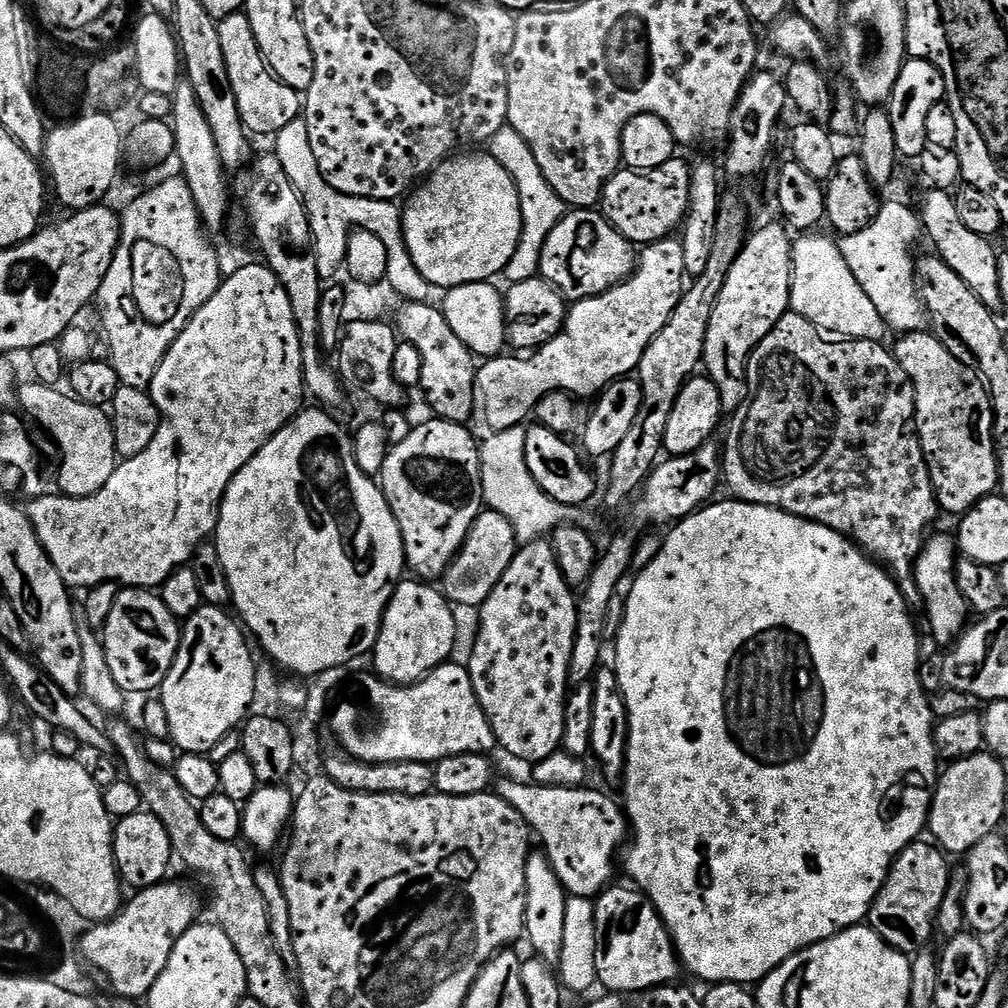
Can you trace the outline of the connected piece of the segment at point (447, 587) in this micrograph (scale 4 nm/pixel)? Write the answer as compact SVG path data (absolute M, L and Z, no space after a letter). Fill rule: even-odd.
M491 510L481 511L474 522L466 542L461 546L460 553L452 559L452 564L442 577L442 591L453 605L472 606L479 608L490 598L494 586L506 574L510 562L518 551L514 526L502 514Z

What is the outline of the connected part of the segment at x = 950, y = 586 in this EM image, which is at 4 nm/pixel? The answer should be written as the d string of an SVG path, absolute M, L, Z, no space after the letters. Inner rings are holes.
M929 535L924 542L920 557L916 559L916 585L920 590L920 600L928 611L930 628L935 640L942 646L949 647L959 639L959 635L967 627L970 609L968 599L965 598L956 581L956 567L958 565L958 544L948 536Z

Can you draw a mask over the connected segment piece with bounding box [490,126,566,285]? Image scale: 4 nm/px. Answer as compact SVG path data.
M506 126L494 134L490 141L490 154L510 174L514 186L518 190L518 202L522 210L522 234L518 246L514 250L514 258L504 268L503 279L508 279L509 285L527 280L537 279L540 271L540 259L542 258L542 246L546 246L546 238L550 238L550 230L558 226L558 222L566 214L566 206L558 194L554 194L554 186L546 182L546 174L542 174L542 166L538 166L538 158L526 146L522 134L511 126Z

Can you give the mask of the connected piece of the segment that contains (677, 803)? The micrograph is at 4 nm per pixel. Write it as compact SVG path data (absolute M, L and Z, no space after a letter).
M735 498L727 499L721 504L709 503L679 521L673 527L676 529L668 537L663 537L660 553L639 569L640 573L637 574L636 581L628 592L628 601L623 601L624 619L614 639L616 681L620 684L620 692L624 696L624 705L628 711L628 755L622 777L622 785L624 784L622 804L626 809L631 835L633 837L636 835L636 841L628 852L628 872L633 880L631 883L643 892L658 910L660 919L664 921L664 927L668 929L668 934L672 938L672 945L676 948L681 965L687 971L689 968L694 975L708 980L709 985L756 986L796 952L801 952L803 948L809 948L812 944L829 940L831 936L837 936L839 932L867 921L868 912L886 882L892 863L899 858L902 850L906 850L921 839L922 833L928 827L928 815L932 809L936 782L942 768L936 754L932 708L928 705L928 696L924 693L923 682L920 681L920 636L916 633L916 624L912 621L911 614L908 613L909 601L901 594L895 579L873 557L865 554L847 536L834 531L833 528L816 524L813 520L804 520L801 516L784 512L780 508L767 508L764 504L745 504L743 500Z

